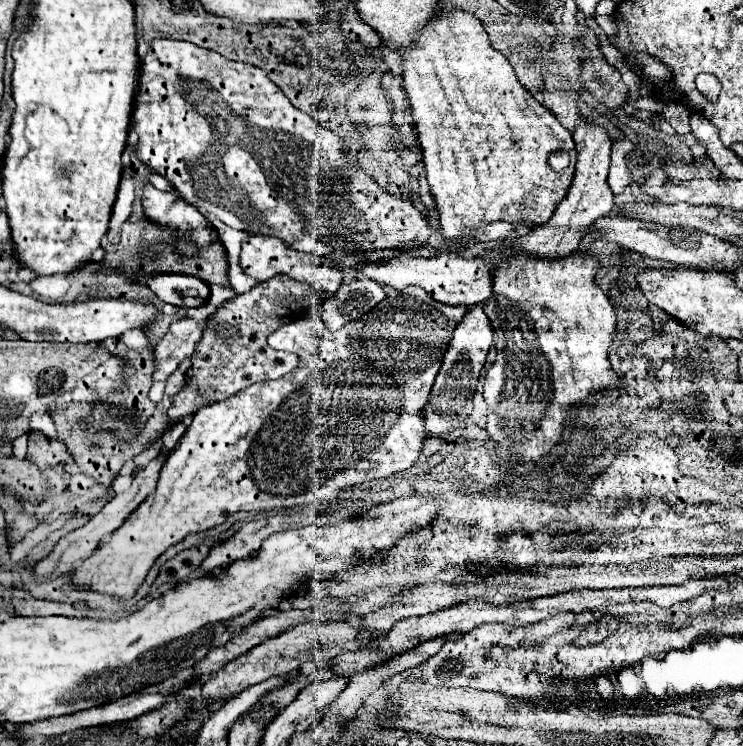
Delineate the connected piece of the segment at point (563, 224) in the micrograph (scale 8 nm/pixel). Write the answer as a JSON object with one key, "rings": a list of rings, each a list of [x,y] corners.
{"rings":[[[581,120],[577,130],[573,132],[573,140],[577,150],[573,184],[565,200],[553,212],[551,220],[543,226],[537,226],[533,232],[517,240],[517,248],[521,248],[521,252],[525,250],[537,258],[563,258],[579,248],[585,228],[589,228],[597,218],[607,216],[615,208],[613,192],[609,190],[609,184],[607,184],[609,162],[611,162],[611,140],[607,136],[607,130]]]}

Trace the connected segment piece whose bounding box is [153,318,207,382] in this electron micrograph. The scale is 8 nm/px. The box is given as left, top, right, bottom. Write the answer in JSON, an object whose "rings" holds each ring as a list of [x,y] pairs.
{"rings":[[[183,318],[169,326],[169,332],[159,340],[155,348],[155,374],[153,382],[165,382],[181,360],[195,352],[195,344],[201,340],[207,320]]]}

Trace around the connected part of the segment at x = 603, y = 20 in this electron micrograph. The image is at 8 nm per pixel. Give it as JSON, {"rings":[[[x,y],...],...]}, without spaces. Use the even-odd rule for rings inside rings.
{"rings":[[[595,15],[595,20],[597,20],[597,24],[603,28],[603,32],[607,36],[615,36],[617,34],[617,26],[615,26],[613,15]]]}

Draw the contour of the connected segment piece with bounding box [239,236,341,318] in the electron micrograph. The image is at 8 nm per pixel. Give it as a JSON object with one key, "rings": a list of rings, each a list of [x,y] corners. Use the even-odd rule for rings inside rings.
{"rings":[[[245,236],[241,242],[241,254],[239,254],[239,266],[243,268],[243,272],[247,276],[251,276],[255,282],[267,282],[277,274],[287,274],[293,276],[295,280],[303,280],[307,284],[311,284],[315,298],[309,298],[309,316],[307,318],[319,318],[321,314],[321,304],[333,296],[333,292],[339,288],[341,284],[341,270],[335,268],[331,262],[323,260],[323,258],[315,258],[313,254],[307,252],[295,252],[291,248],[287,248],[285,244],[281,244],[281,240],[277,238],[265,238],[265,236]]]}

